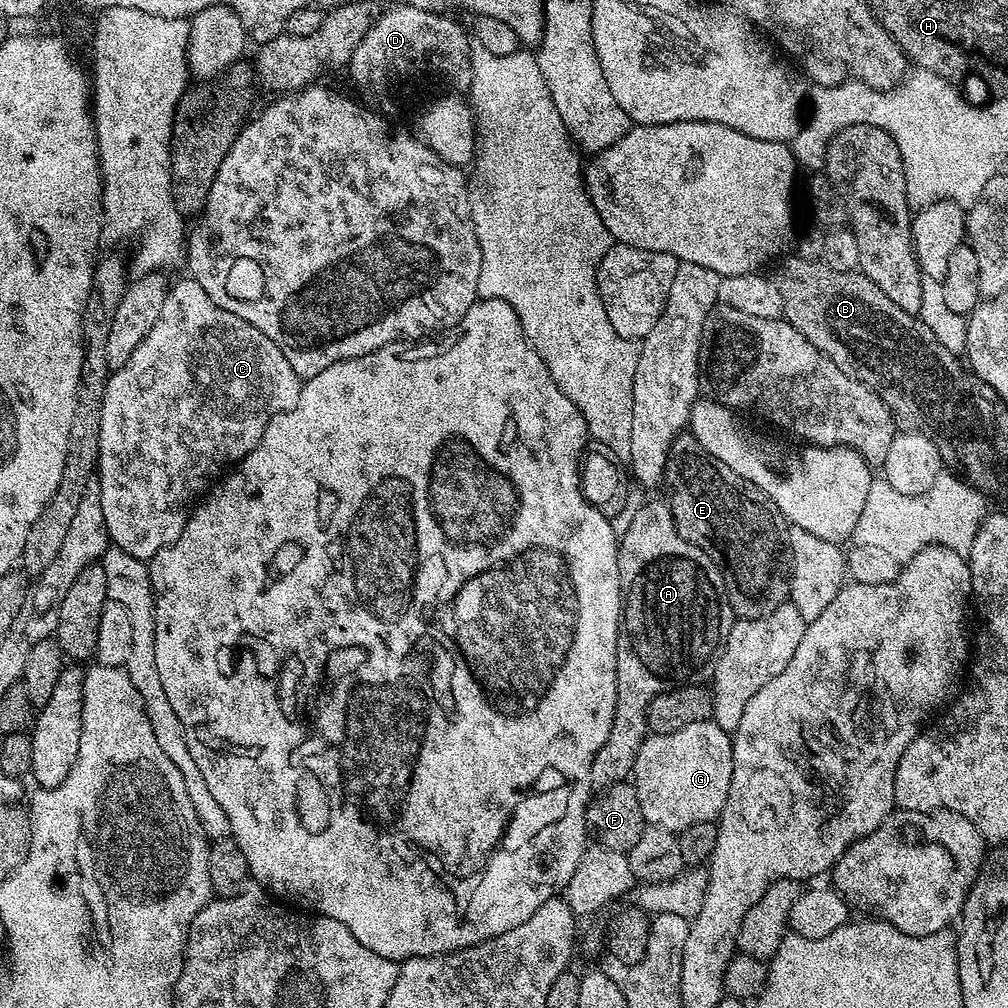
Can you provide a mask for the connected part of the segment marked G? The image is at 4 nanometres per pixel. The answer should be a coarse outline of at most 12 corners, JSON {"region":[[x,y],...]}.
{"region":[[715,720],[645,736],[632,767],[645,825],[678,834],[728,797]]}

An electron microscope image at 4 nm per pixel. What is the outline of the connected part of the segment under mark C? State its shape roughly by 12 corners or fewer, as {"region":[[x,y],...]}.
{"region":[[196,280],[108,378],[95,475],[145,562],[298,402]]}

